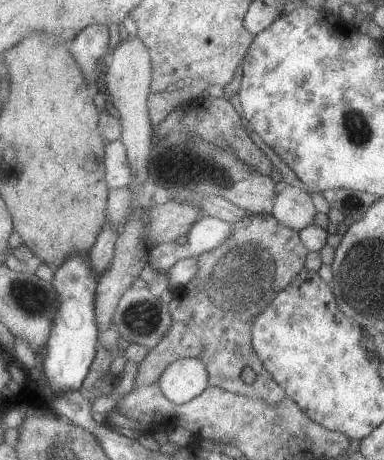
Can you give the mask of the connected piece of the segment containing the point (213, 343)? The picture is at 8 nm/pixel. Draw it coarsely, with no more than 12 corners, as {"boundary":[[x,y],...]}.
{"boundary":[[249,212],[171,291],[157,385],[199,358],[210,385],[279,406],[255,320],[306,267],[300,230]]}

